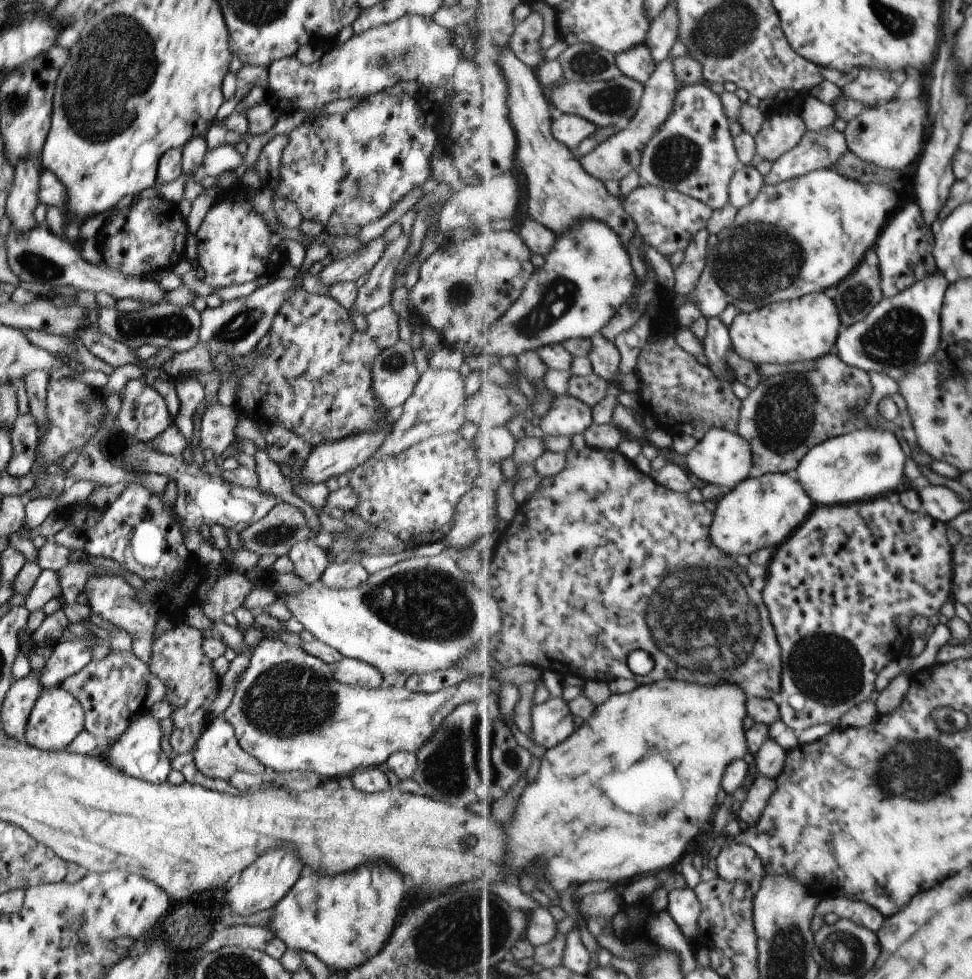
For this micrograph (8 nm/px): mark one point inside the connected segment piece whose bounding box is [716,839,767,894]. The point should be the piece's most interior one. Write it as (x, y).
(738, 862)

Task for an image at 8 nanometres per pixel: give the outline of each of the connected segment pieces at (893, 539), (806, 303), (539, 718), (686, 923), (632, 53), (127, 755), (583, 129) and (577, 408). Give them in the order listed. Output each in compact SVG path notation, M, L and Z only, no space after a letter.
M873 498L865 502L843 506L816 506L815 514L797 529L796 532L779 548L776 548L773 561L767 568L766 587L762 591L765 604L776 629L776 634L782 648L783 673L781 682L781 703L779 712L782 722L796 734L817 724L841 723L843 716L848 714L860 702L870 700L871 694L876 691L876 681L897 656L901 656L901 640L903 646L909 640L909 624L920 615L939 616L944 605L951 596L951 582L953 582L953 560L949 544L949 524L936 520L923 510L917 513L905 508L901 501L897 504L889 502L889 498Z
M811 294L797 300L783 300L759 308L755 312L740 313L730 327L732 350L755 365L817 362L831 354L843 330L840 312L835 302L825 294Z
M563 697L551 698L532 710L533 734L529 738L538 746L551 749L575 732L575 716Z
M695 889L671 890L668 892L666 909L677 922L679 930L689 941L698 941L700 934L699 918L701 918L701 902Z
M639 44L627 52L617 54L616 64L622 75L643 84L647 83L657 69L651 50L645 44Z
M143 713L137 720L131 722L124 731L102 754L103 760L111 768L119 770L125 776L131 776L153 785L165 782L172 769L171 760L161 750L160 739L163 736L159 728L159 719L154 718L150 713Z
M555 113L551 132L571 150L573 156L580 157L580 145L598 130L598 127L578 115Z
M557 395L551 410L536 423L544 436L584 435L594 424L593 410L575 396Z

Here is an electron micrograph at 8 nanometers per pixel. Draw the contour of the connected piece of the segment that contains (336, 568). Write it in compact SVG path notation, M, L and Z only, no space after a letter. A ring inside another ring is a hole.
M333 562L323 570L320 582L328 588L340 590L358 586L367 576L367 572L358 562Z

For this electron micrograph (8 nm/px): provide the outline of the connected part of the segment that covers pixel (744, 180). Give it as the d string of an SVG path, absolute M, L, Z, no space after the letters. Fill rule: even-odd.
M754 165L741 166L733 176L729 200L737 209L748 206L766 185L764 175Z

